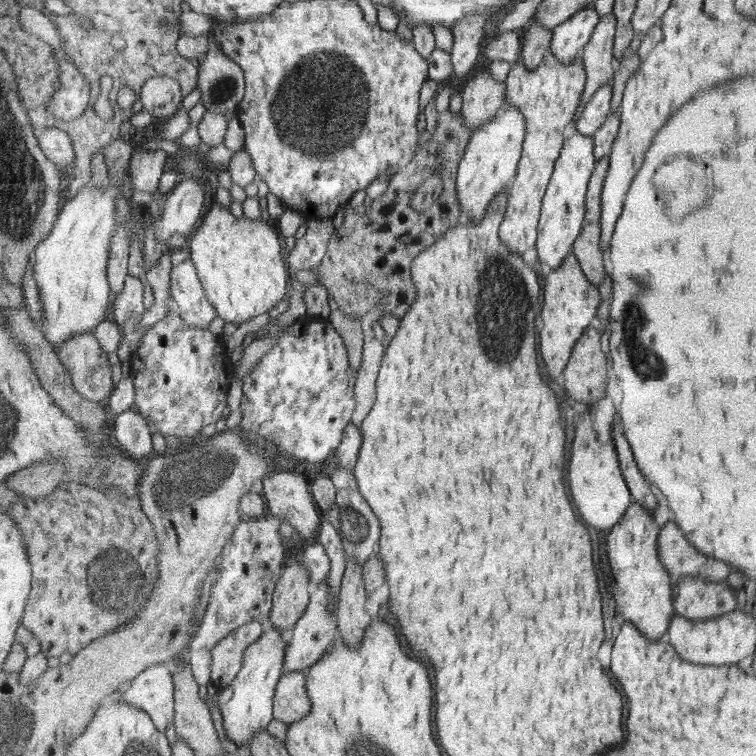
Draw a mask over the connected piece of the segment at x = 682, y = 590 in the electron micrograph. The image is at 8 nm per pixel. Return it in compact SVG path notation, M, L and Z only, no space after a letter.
M687 576L674 585L674 608L679 616L711 620L739 608L735 588L725 582L711 582L703 576Z

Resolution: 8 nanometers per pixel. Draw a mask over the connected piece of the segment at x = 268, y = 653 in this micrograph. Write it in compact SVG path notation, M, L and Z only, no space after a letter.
M269 624L264 627L263 634L257 642L253 642L246 650L242 671L228 688L218 691L216 700L222 713L227 740L231 740L237 748L250 744L253 736L271 724L274 716L274 698L283 667L287 663L287 642L281 638L281 630Z

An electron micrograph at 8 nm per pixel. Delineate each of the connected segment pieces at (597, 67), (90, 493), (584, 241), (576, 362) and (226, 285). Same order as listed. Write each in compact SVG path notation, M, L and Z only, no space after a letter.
M609 13L601 18L591 40L583 49L583 67L587 70L586 90L583 93L582 106L578 109L573 124L568 129L567 137L576 132L582 108L589 104L595 92L605 86L616 74L615 35L617 34L617 18Z
M65 481L57 487L50 495L45 497L21 496L21 499L27 499L25 506L29 506L29 516L31 520L37 520L37 526L33 526L33 536L25 538L26 552L29 553L31 566L34 569L34 588L30 594L30 600L26 604L26 611L22 618L22 624L25 625L39 639L43 654L59 657L65 652L71 655L79 654L86 646L89 646L94 640L102 639L103 636L109 636L111 632L117 632L127 624L129 620L135 620L139 616L139 610L147 604L147 600L153 595L155 584L159 580L158 560L160 556L161 544L154 523L150 521L146 512L137 505L130 505L122 500L110 497L103 490L93 489L92 487L81 485L75 481Z
M600 222L588 223L582 234L575 241L573 253L582 264L583 272L591 280L591 284L599 286L607 276L607 254L602 246L602 225Z
M587 327L564 370L564 390L578 407L596 403L605 397L609 359L609 354L601 348L599 330Z
M213 203L203 222L189 238L190 258L198 268L198 275L211 304L225 322L243 324L273 310L289 294L292 273L285 266L285 246L269 226L269 222L239 219L229 208Z

